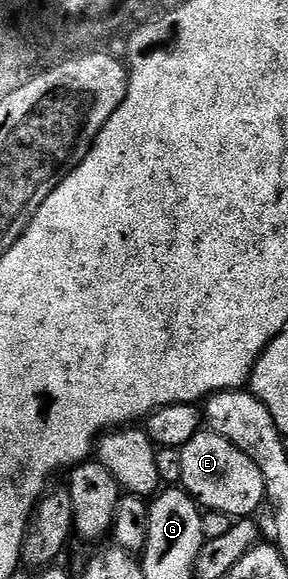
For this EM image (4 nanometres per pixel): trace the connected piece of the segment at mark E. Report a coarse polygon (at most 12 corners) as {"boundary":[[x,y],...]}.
{"boundary":[[210,430],[178,449],[200,509],[251,518],[267,479]]}

